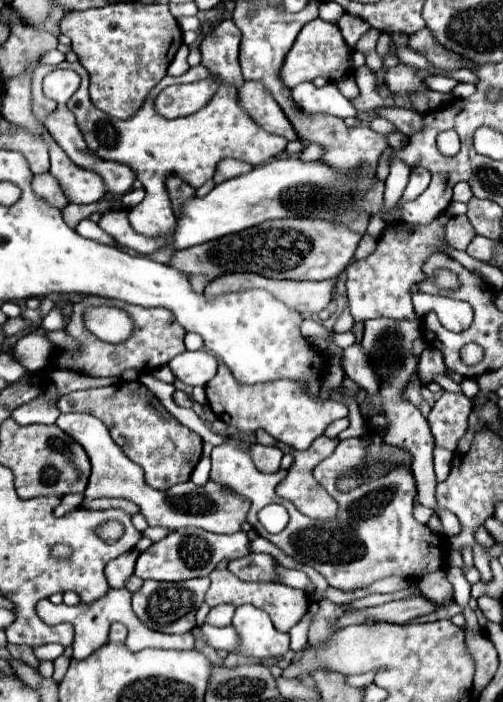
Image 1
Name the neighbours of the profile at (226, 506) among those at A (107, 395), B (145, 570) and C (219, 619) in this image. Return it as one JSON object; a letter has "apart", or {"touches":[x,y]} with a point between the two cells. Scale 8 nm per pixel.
{"A":{"touches":[124,452]},"B":{"touches":[206,530]},"C":"apart"}

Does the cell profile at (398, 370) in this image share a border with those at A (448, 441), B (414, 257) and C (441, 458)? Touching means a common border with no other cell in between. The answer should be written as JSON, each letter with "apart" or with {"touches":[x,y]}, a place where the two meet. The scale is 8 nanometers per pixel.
{"A":{"touches":[430,429]},"B":{"touches":[390,318]},"C":{"touches":[433,463]}}

